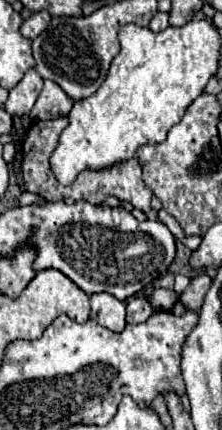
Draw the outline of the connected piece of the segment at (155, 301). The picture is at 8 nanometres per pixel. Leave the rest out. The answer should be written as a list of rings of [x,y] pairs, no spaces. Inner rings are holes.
[[[155,289],[151,293],[149,301],[151,301],[151,305],[153,305],[155,311],[161,311],[161,309],[169,311],[179,301],[179,293],[173,291],[173,289]]]

